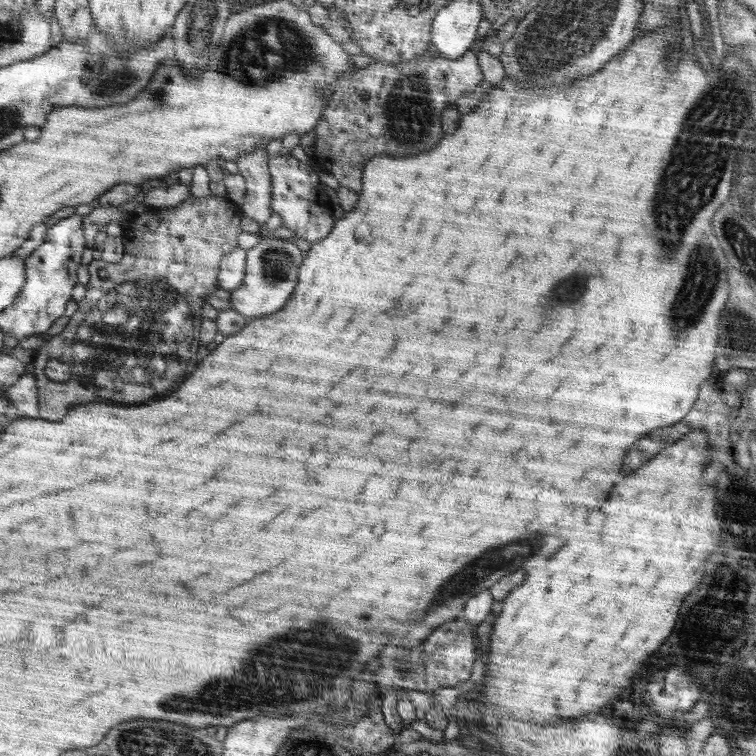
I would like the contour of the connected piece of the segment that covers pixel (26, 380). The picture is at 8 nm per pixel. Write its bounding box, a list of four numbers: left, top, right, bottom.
[8,373,41,419]

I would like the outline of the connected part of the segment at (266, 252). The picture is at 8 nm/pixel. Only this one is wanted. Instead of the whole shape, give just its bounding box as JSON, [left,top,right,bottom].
[230,234,306,320]

